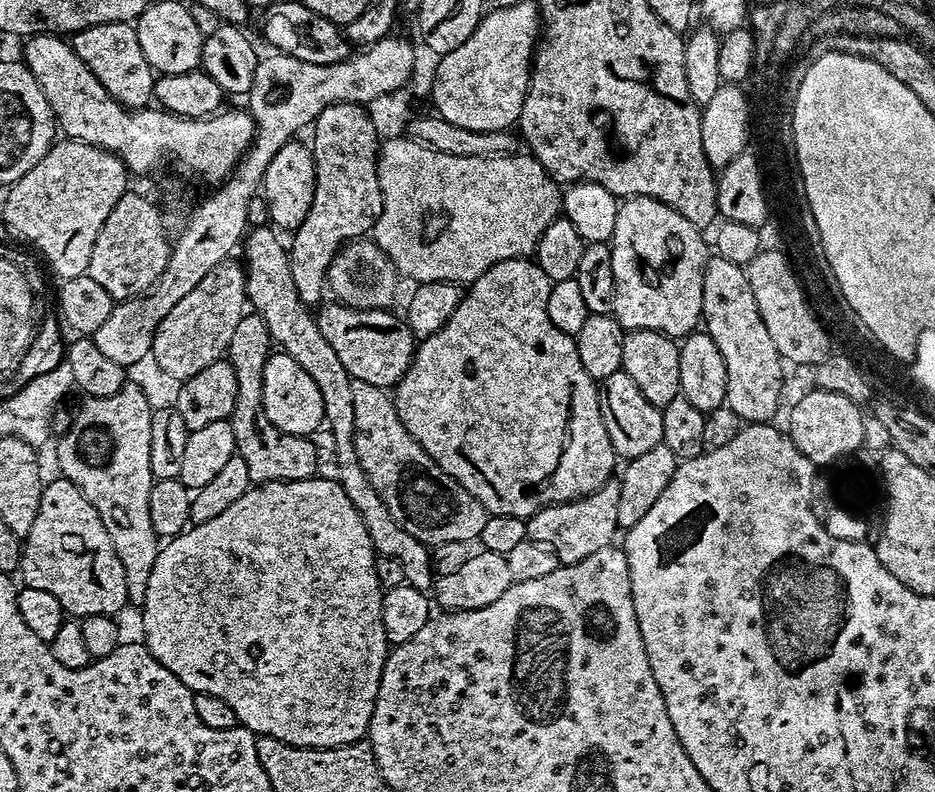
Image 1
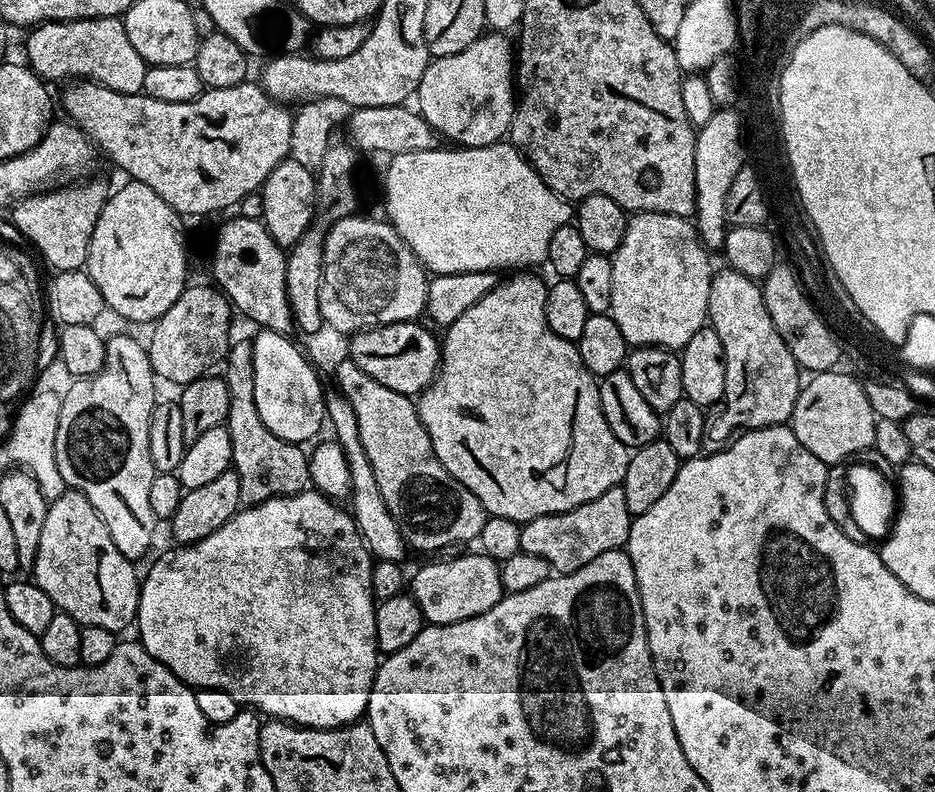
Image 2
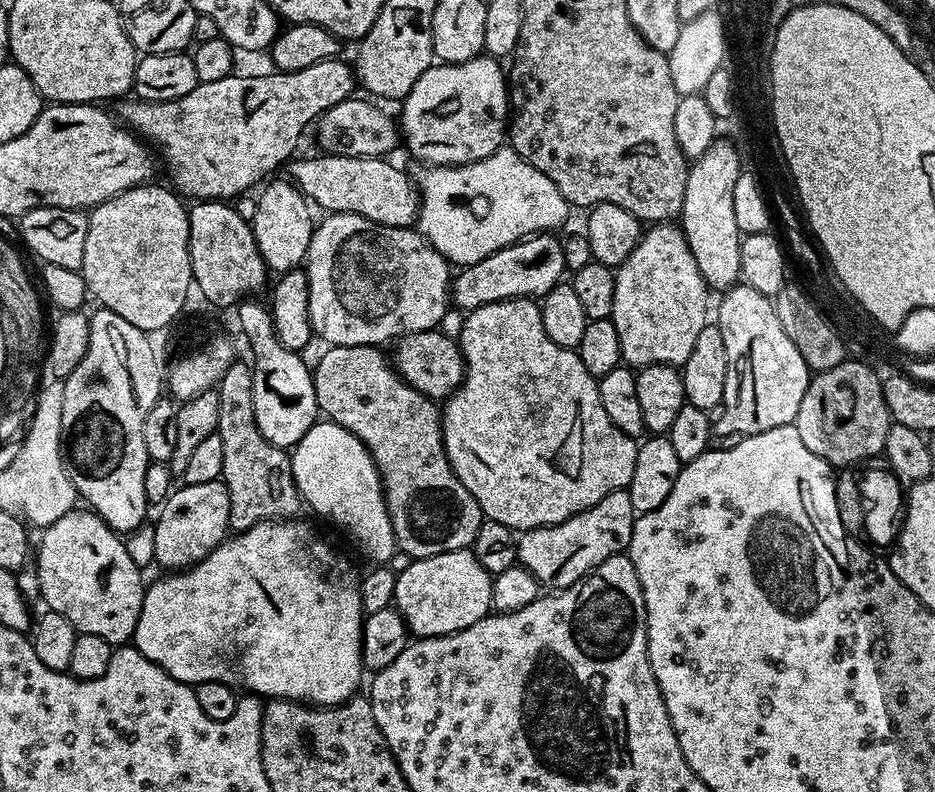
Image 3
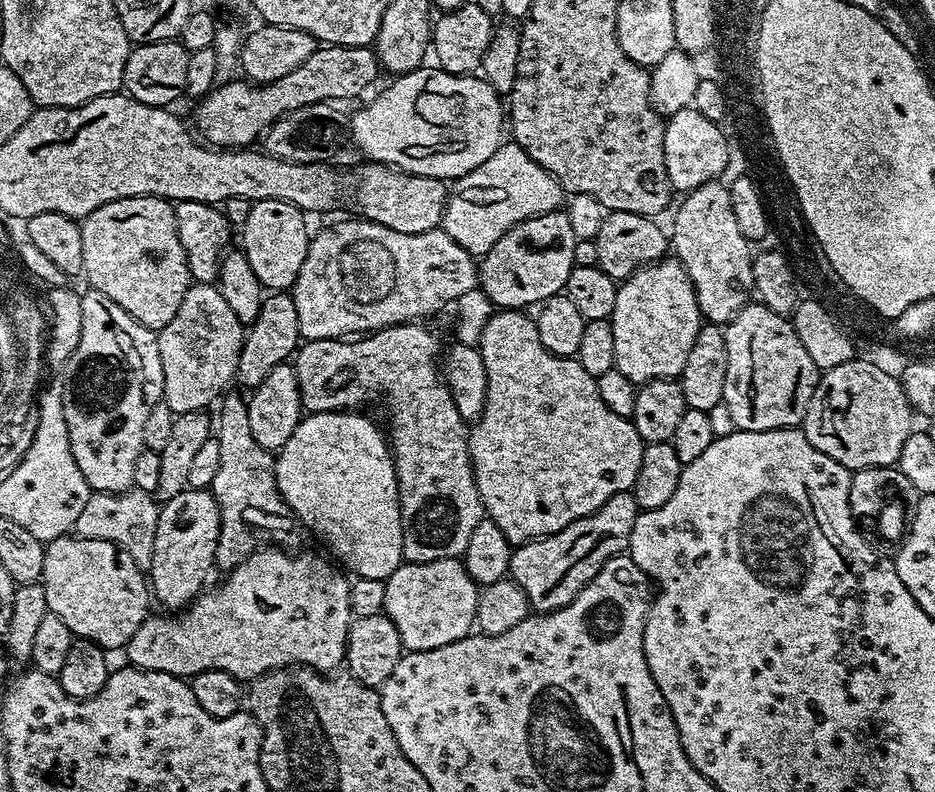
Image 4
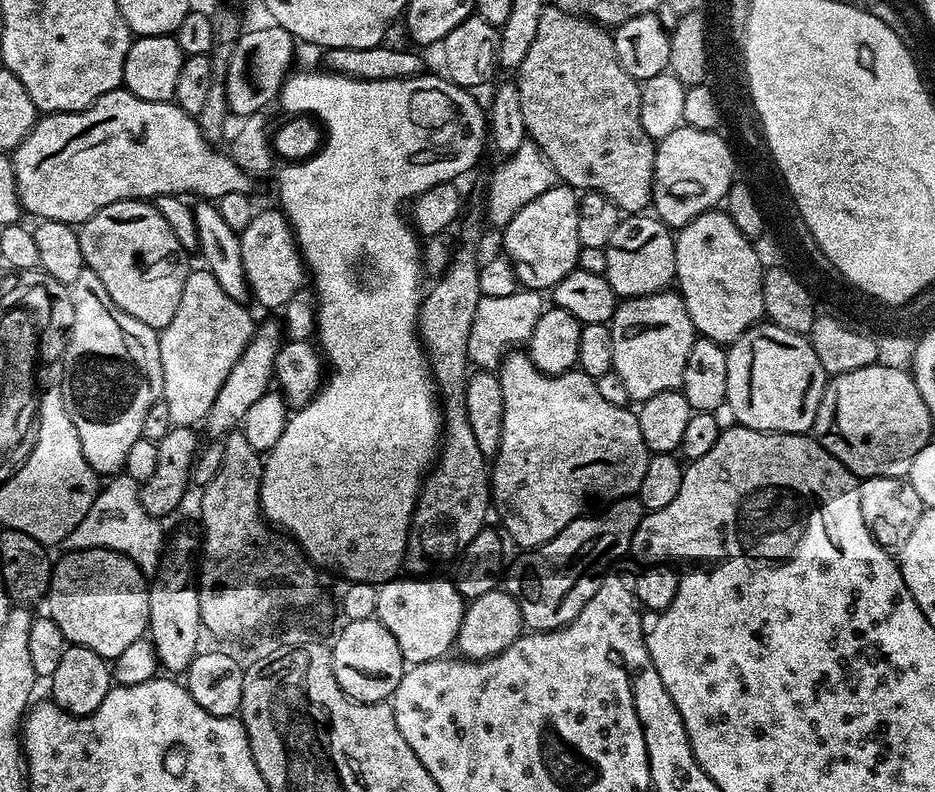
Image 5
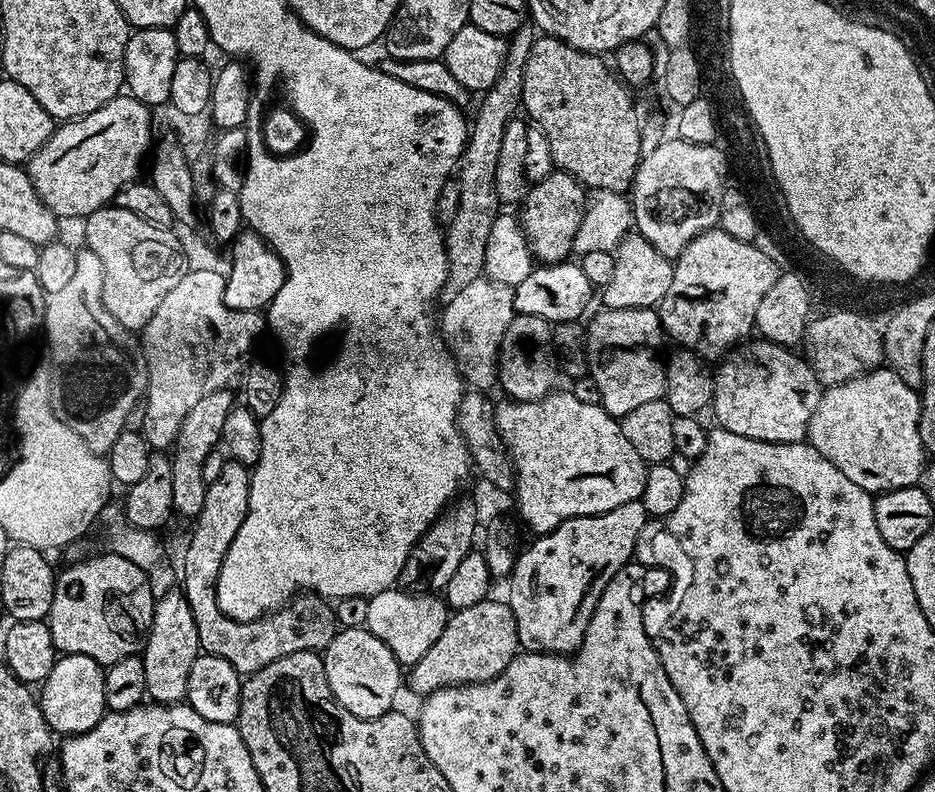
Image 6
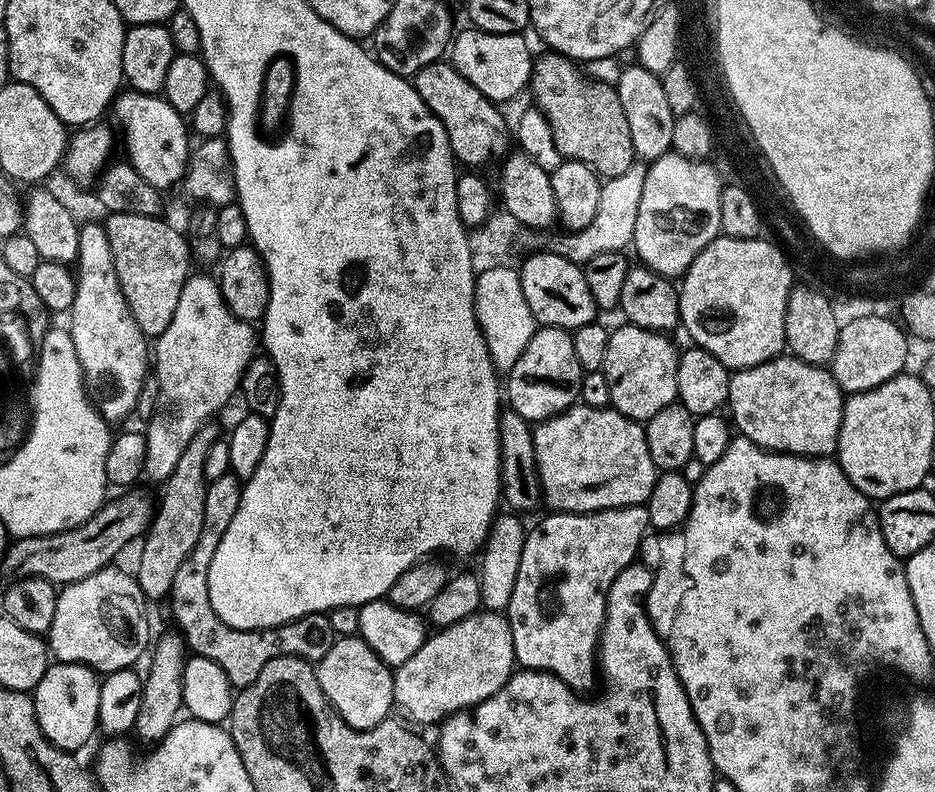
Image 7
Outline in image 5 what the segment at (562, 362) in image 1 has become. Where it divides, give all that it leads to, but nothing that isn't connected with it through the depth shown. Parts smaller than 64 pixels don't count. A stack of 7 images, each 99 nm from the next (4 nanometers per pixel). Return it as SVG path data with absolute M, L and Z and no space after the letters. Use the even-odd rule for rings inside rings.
M524 350L509 351L504 359L500 361L498 375L502 386L504 413L502 414L502 438L490 464L490 500L494 505L495 515L497 512L500 515L501 522L504 523L505 529L503 528L503 531L506 533L507 539L511 543L513 540L518 546L517 549L537 548L546 542L550 542L550 538L558 535L567 524L574 522L579 516L591 513L593 511L592 504L604 506L613 500L620 500L624 496L639 493L642 478L646 474L650 453L646 442L642 442L642 430L638 426L636 412L631 407L606 402L606 399L602 398L602 395L598 392L595 379L586 375L585 372L573 370L551 376L542 370L538 370L538 366L534 366L534 362L529 358L527 351Z

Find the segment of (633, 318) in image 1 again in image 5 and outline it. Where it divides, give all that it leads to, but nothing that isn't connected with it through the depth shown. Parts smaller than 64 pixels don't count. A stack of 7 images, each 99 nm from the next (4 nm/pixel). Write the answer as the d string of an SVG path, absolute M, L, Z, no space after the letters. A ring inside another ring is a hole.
M665 290L649 296L621 299L617 303L616 313L612 315L610 327L614 342L612 371L618 374L618 378L622 378L629 401L643 402L654 398L654 394L659 392L683 389L686 358L690 358L690 346L694 346L698 333L696 327L690 322L690 314L686 314L686 306L679 291Z

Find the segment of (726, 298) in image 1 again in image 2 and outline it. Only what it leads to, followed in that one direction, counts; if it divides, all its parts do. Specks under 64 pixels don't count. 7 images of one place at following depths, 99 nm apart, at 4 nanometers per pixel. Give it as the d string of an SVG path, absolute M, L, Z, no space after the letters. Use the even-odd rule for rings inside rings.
M730 267L723 271L717 271L710 282L707 318L707 323L722 341L726 366L724 413L716 428L720 432L735 433L791 421L794 402L802 387L802 369L794 354L790 354L782 334L778 334L770 310L766 310L761 285Z

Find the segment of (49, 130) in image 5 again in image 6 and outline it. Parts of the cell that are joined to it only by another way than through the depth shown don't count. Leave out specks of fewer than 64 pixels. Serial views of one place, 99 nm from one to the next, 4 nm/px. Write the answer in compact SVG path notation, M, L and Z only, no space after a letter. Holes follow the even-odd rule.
M121 94L90 114L53 127L44 145L28 161L26 171L44 204L57 218L87 218L98 209L109 207L127 184L141 179L140 167L145 167L154 148L152 112L149 105Z

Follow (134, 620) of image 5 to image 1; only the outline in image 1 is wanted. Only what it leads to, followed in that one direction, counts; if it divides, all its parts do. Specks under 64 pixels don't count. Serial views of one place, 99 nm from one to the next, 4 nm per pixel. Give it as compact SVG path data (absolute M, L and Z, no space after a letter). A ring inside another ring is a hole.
M63 478L49 479L42 490L42 502L38 502L38 515L34 518L34 526L30 526L30 534L23 537L20 554L19 575L24 575L23 583L34 590L46 590L54 594L58 602L62 602L65 613L72 618L85 616L111 616L126 608L128 592L126 586L126 570L122 570L122 562L114 550L114 542L110 542L110 534L90 501L84 499L82 490L74 486L74 482Z

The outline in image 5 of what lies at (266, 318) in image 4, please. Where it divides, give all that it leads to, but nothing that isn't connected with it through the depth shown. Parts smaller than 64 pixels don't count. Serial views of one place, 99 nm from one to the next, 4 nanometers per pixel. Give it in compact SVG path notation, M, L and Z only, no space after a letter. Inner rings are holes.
M279 319L264 320L255 325L252 341L238 354L238 362L234 362L230 374L226 374L226 382L218 390L218 398L214 398L214 406L210 406L206 417L209 437L224 438L228 431L231 433L243 421L244 415L258 398L270 392L276 374L276 359L282 343L282 324Z

